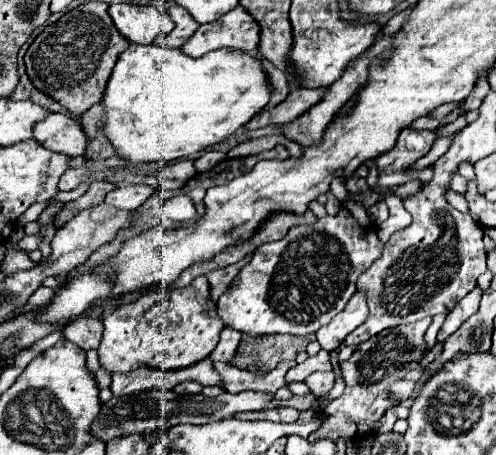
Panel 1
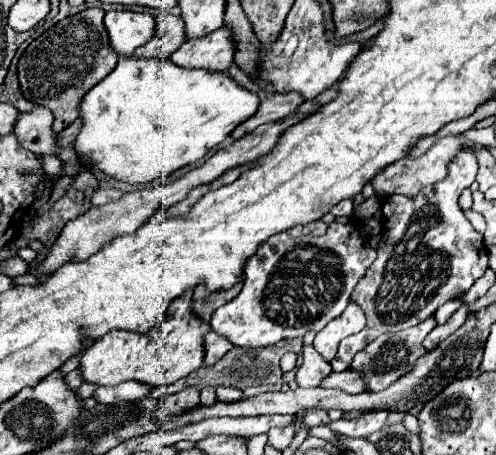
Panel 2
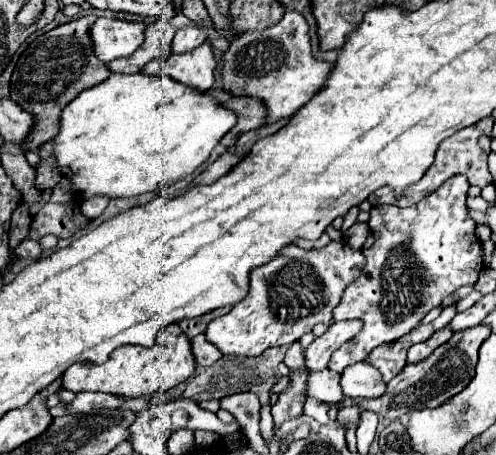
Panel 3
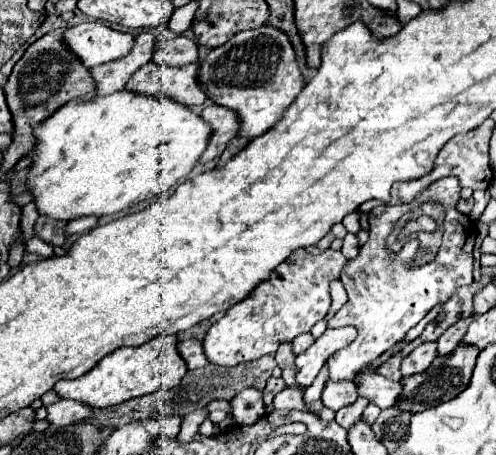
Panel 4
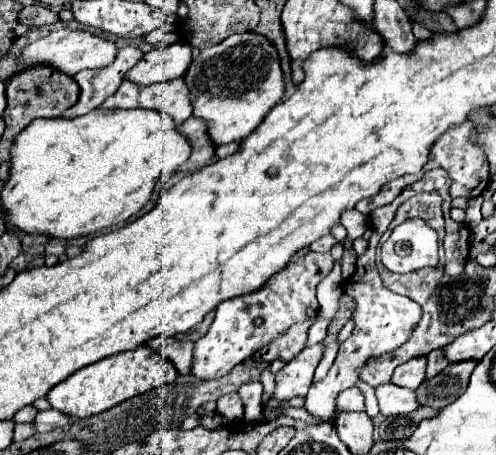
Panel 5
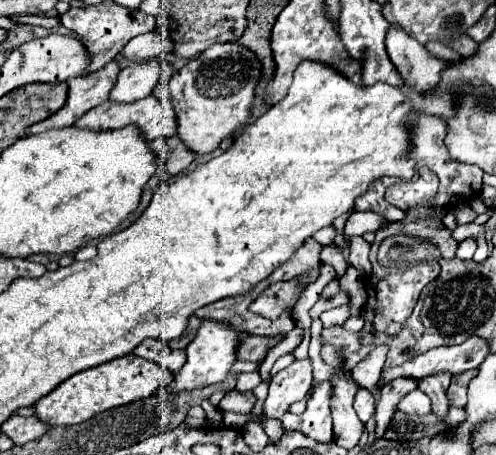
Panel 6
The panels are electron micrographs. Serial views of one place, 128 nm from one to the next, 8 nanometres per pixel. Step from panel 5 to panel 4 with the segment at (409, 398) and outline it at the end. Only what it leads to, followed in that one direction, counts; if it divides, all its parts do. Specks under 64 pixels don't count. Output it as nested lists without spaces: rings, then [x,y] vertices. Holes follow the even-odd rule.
[[[366,368],[358,376],[358,396],[368,398],[380,410],[394,408],[400,398],[400,392],[402,392],[400,382],[390,382],[384,376],[380,376],[378,372],[372,372],[370,368]]]

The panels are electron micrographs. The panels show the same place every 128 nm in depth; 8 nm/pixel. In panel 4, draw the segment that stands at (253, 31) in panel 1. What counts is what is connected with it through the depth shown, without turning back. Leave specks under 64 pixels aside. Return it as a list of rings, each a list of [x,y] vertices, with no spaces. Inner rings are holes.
[[[148,62],[138,68],[126,82],[124,90],[142,96],[156,96],[162,100],[176,100],[188,108],[204,104],[204,92],[198,86],[198,64],[188,64],[184,68],[160,68]]]

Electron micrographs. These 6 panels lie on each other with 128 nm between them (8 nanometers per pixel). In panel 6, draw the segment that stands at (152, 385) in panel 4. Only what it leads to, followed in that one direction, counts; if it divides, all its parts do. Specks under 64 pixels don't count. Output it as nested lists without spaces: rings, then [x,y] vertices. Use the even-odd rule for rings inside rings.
[[[128,354],[128,356],[122,356],[120,360],[112,360],[108,364],[102,364],[102,366],[96,366],[96,368],[70,376],[60,386],[56,386],[48,396],[44,396],[42,400],[38,400],[34,404],[34,408],[36,408],[34,416],[48,426],[80,424],[104,410],[148,398],[158,388],[168,384],[168,380],[172,380],[172,374],[168,370],[160,368],[160,364],[152,364],[136,354]]]

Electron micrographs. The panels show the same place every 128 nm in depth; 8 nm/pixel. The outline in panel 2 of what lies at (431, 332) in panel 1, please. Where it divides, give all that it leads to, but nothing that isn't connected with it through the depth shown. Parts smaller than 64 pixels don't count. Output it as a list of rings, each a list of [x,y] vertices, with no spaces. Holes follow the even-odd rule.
[[[458,300],[458,302],[446,302],[446,304],[442,304],[438,310],[436,310],[436,320],[438,320],[438,324],[444,324],[454,312],[456,312],[456,308],[460,308],[464,302],[462,300]]]

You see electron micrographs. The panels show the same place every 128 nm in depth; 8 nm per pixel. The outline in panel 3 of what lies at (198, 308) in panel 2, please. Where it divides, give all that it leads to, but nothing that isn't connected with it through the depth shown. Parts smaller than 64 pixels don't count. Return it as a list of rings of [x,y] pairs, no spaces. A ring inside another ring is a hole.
[[[218,308],[216,312],[208,312],[208,314],[204,314],[204,316],[198,316],[196,320],[182,320],[182,322],[180,322],[180,328],[182,328],[184,334],[188,334],[188,338],[194,338],[194,336],[206,332],[206,324],[208,324],[208,322],[212,322],[214,318],[226,314],[228,310],[230,310],[230,308],[222,308],[222,310]]]

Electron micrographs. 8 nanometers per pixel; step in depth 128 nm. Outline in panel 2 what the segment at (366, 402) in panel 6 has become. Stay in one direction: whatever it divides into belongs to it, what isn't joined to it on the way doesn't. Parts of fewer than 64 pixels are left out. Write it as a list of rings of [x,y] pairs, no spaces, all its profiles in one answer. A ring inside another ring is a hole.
[[[304,344],[302,354],[304,354],[304,364],[296,374],[296,382],[300,388],[318,388],[320,382],[332,372],[332,366],[314,350],[314,346]]]

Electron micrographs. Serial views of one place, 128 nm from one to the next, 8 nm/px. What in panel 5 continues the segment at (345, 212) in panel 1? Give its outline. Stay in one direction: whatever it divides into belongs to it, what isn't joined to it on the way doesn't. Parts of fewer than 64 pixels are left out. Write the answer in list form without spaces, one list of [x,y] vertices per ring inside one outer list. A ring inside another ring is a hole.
[[[310,252],[308,256],[288,264],[280,274],[272,276],[268,284],[258,292],[222,302],[214,310],[214,322],[210,324],[208,334],[194,344],[190,374],[200,380],[226,376],[236,364],[244,362],[256,350],[282,336],[292,324],[314,318],[320,312],[320,304],[316,300],[316,286],[330,274],[332,266],[334,260],[330,254]],[[258,318],[262,320],[260,326],[256,324]]]

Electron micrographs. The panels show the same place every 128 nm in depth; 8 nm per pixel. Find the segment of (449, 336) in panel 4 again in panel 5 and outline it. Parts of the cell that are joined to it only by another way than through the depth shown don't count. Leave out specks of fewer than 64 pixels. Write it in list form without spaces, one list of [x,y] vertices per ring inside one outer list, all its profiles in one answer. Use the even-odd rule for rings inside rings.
[[[440,350],[430,352],[430,354],[428,354],[428,364],[426,364],[426,378],[424,378],[424,382],[432,380],[432,378],[434,378],[436,374],[440,374],[446,366],[448,366],[448,362],[444,360],[444,356],[440,356]]]

